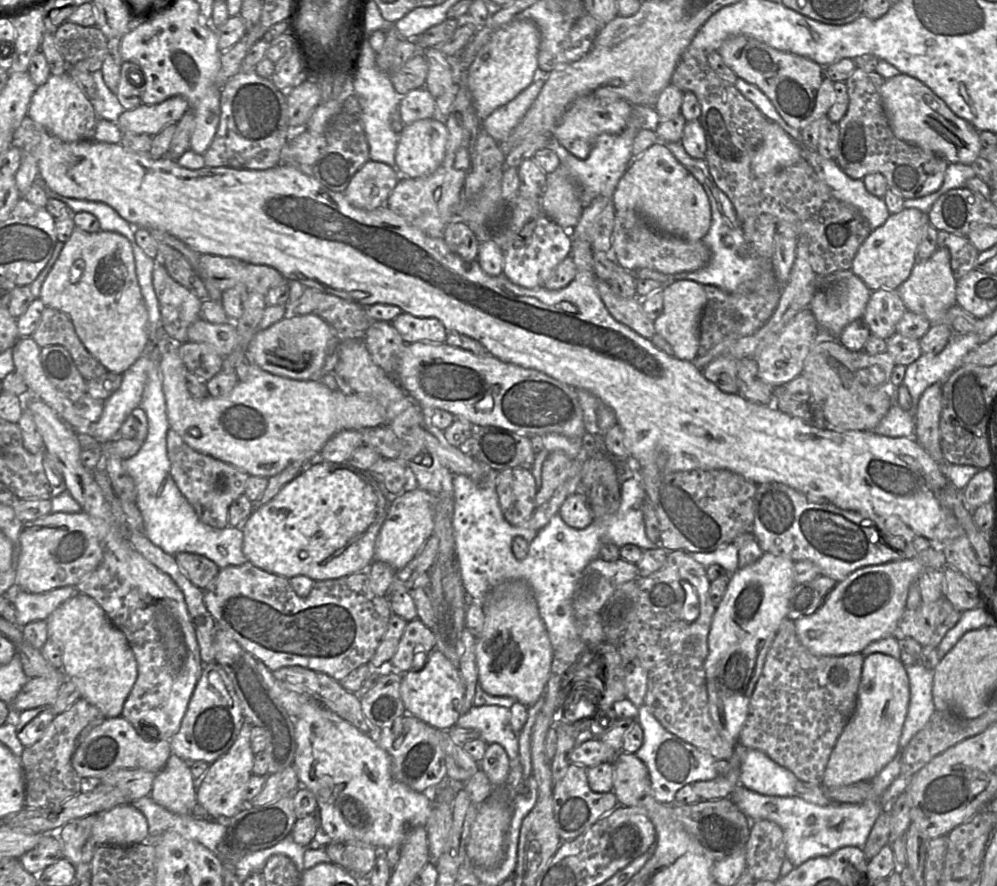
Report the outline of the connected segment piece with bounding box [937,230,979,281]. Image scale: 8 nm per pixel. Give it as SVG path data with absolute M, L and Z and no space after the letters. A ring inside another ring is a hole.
M938 230L937 247L949 250L951 270L956 281L975 269L979 251L966 236Z

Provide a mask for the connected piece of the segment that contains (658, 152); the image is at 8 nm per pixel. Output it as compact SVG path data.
M658 141L630 163L618 182L613 202L616 212L634 210L655 229L689 241L701 240L711 225L711 208L703 187Z

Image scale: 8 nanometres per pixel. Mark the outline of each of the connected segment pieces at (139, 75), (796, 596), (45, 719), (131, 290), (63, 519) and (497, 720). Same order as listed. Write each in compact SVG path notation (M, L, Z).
M130 61L122 63L115 95L125 110L132 110L142 104L141 94L145 83L145 76L139 65Z
M827 576L797 584L790 596L787 618L791 621L814 613L838 582Z
M42 706L20 712L16 733L21 744L28 747L36 743L43 736L54 717L55 714L51 706Z
M75 226L45 278L39 298L45 307L67 314L85 348L109 371L124 374L147 350L149 317L137 280L130 242L111 231L89 233Z
M85 512L50 513L23 524L15 585L30 593L45 593L64 586L75 586L102 560L99 534Z
M496 705L473 706L457 721L457 726L474 729L487 744L501 745L511 762L519 763L519 741L510 725L510 708Z

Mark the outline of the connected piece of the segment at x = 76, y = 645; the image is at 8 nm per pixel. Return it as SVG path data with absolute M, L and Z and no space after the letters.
M78 593L46 619L48 638L62 651L62 669L80 691L81 697L96 706L105 718L119 717L137 679L137 662L125 635L109 620L90 596Z

